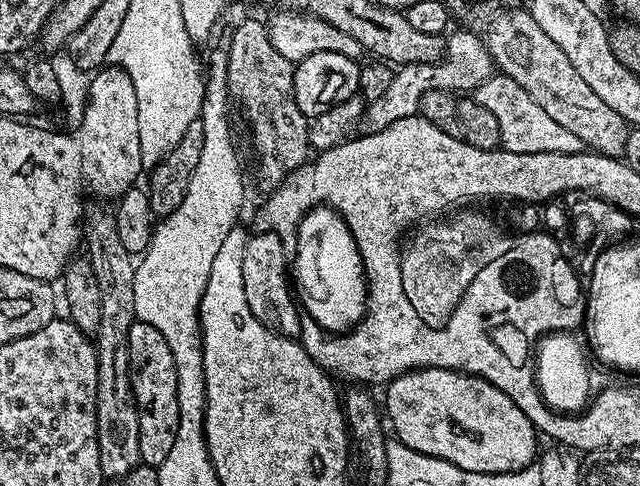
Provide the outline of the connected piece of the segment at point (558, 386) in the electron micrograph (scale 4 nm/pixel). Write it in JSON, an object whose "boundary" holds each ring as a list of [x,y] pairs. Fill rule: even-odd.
{"boundary":[[[571,323],[571,327],[547,327],[547,331],[539,331],[539,336],[531,339],[531,343],[527,343],[527,355],[531,355],[531,363],[527,363],[527,371],[531,371],[531,387],[535,385],[535,399],[539,399],[539,403],[544,403],[547,411],[551,411],[551,417],[562,415],[564,417],[574,417],[588,411],[595,400],[593,393],[605,393],[605,389],[609,386],[606,378],[600,377],[593,381],[593,385],[586,385],[587,351],[591,347],[588,332],[584,325]]]}

